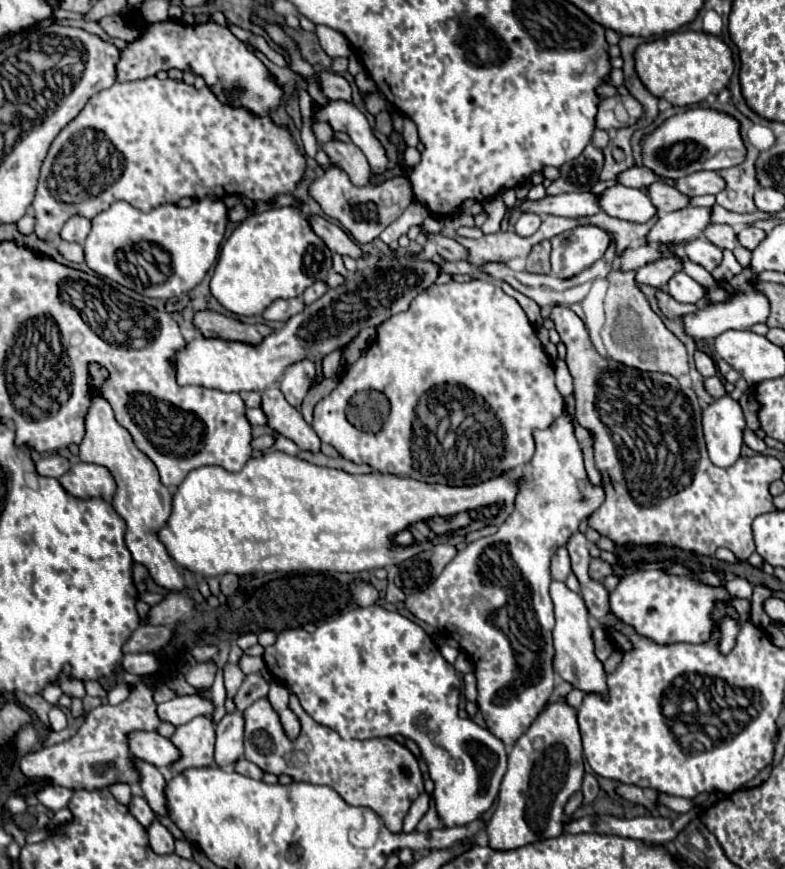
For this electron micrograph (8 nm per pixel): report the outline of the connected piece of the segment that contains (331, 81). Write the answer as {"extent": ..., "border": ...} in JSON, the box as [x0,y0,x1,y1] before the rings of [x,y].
{"extent":[317,71,351,101],"border":[[[321,71],[321,73],[317,73],[317,79],[319,79],[321,93],[325,97],[351,101],[351,87],[349,87],[349,83],[341,75],[337,75],[333,71]]]}

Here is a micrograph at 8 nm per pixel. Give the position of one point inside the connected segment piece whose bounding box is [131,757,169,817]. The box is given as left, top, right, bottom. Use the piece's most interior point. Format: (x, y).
(153, 784)

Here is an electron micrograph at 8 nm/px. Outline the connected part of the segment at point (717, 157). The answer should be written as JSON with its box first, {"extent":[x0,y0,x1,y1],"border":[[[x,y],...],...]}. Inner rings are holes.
{"extent":[643,107,747,179],"border":[[[705,107],[685,109],[681,115],[677,113],[669,117],[643,141],[643,165],[653,169],[657,175],[673,179],[681,179],[703,169],[721,171],[727,167],[735,167],[743,163],[745,157],[747,147],[741,137],[739,121],[727,113]]]}

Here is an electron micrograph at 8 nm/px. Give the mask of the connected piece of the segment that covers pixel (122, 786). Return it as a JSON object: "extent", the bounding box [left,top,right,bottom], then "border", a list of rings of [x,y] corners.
{"extent":[109,783,131,805],"border":[[[113,783],[109,787],[109,791],[115,795],[115,799],[119,799],[119,803],[127,805],[131,801],[131,787],[127,783]]]}

